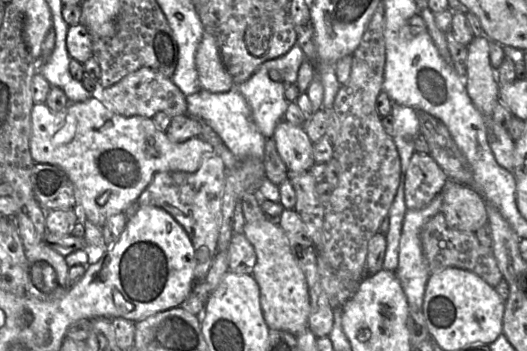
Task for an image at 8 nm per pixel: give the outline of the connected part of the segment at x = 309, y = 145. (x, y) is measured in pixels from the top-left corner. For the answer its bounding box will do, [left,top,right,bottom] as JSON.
[272,119,314,172]

